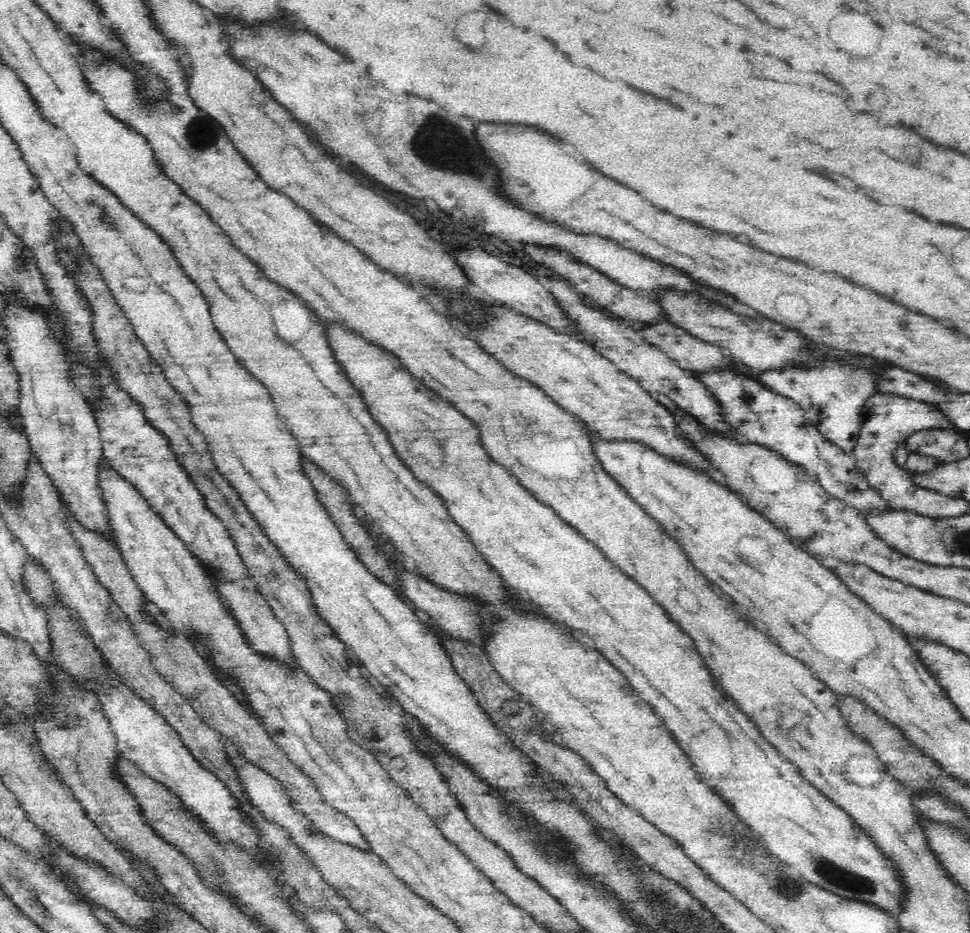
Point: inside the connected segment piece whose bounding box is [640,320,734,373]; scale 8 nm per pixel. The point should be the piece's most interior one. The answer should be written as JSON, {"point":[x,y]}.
{"point":[693,355]}

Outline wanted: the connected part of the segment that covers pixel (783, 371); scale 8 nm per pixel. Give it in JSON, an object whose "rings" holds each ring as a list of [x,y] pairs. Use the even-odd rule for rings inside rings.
{"rings":[[[819,341],[807,342],[816,354],[813,364],[788,363],[762,372],[758,380],[772,392],[794,400],[806,414],[807,420],[824,438],[846,453],[853,452],[859,443],[864,421],[864,410],[869,401],[881,393],[878,380],[896,365],[892,361],[859,352],[834,348]]]}

